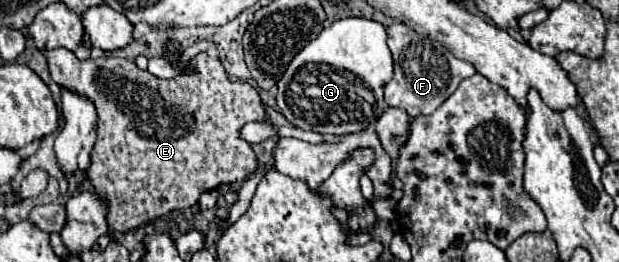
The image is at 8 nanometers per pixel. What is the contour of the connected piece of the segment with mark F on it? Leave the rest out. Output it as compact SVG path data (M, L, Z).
M401 21L387 27L387 35L389 35L387 43L395 61L395 77L385 87L385 101L391 107L405 109L411 117L431 115L457 89L457 85L463 79L477 73L471 63L457 59L441 43L415 33Z

